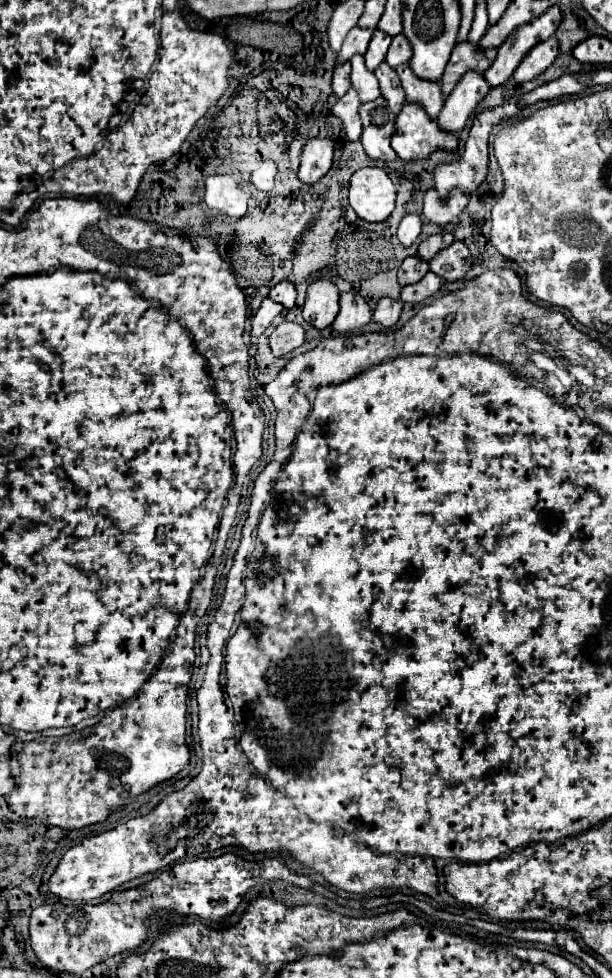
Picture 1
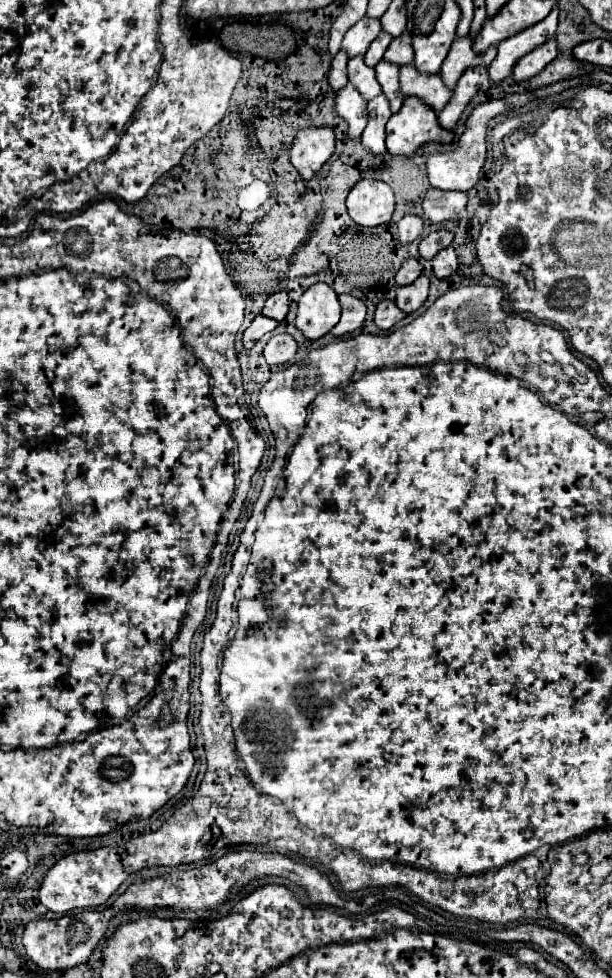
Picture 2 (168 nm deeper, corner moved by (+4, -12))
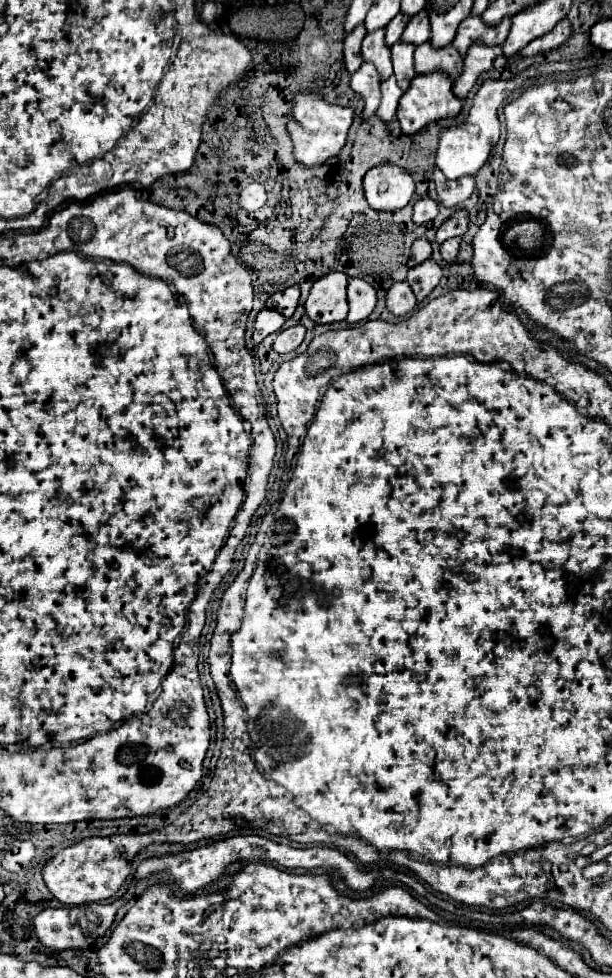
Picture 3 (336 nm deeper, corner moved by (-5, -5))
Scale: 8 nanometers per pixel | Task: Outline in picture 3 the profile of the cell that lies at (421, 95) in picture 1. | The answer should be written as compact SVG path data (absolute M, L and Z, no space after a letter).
M430 41L422 43L414 51L414 67L418 75L432 73L432 71L444 71L452 79L456 79L462 73L464 57L454 49L454 45L446 45L442 49L434 49Z

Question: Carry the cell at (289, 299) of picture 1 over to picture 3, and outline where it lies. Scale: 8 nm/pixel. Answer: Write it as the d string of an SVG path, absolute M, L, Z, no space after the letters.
M294 285L294 287L288 287L288 289L284 289L284 291L272 293L272 295L268 297L268 301L266 301L266 307L280 311L284 317L292 317L294 311L296 311L298 299L300 299L300 287Z

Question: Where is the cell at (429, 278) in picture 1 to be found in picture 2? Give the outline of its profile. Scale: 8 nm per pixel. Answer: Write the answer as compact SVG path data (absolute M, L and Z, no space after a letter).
M421 274L413 284L409 286L399 286L397 288L397 298L395 304L399 306L399 310L403 310L405 314L415 312L417 308L421 308L427 300L427 292L429 292L429 278L425 274Z

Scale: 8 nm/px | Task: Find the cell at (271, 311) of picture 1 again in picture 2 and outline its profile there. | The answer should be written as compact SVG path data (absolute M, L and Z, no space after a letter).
M257 314L255 320L251 322L251 326L243 332L243 346L245 346L247 350L253 348L257 340L261 340L267 332L271 332L271 330L275 330L275 328L277 328L277 322L275 322L275 320L269 320L267 316Z

